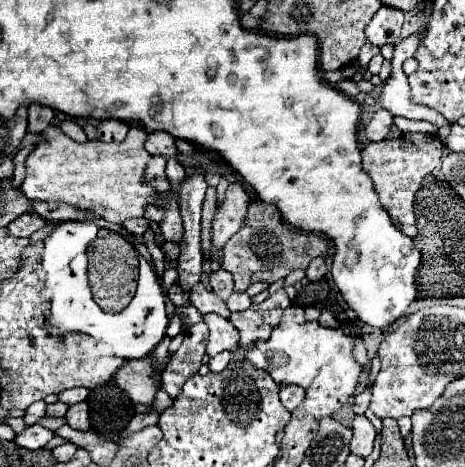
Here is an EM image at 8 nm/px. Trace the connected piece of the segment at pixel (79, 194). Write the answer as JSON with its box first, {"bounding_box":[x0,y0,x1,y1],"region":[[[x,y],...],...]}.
{"bounding_box":[20,125,164,225],"region":[[[50,125],[42,133],[40,143],[26,157],[26,179],[20,189],[28,199],[66,201],[80,211],[90,211],[118,225],[126,219],[144,217],[148,205],[164,205],[164,195],[144,179],[144,169],[150,159],[144,149],[146,137],[140,127],[132,127],[122,143],[78,143],[60,127]]]}

